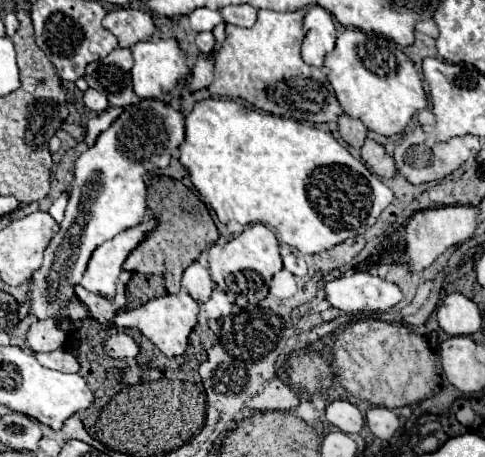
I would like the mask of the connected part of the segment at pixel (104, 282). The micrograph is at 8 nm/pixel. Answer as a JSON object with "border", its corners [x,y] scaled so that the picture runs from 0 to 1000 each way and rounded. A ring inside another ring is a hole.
{"border":[[[318,484],[289,488],[272,501],[252,505],[235,523],[219,527],[219,536],[206,536],[186,562],[181,589],[169,611],[169,628],[186,641],[231,654],[239,637],[239,611],[252,593],[256,567],[301,519],[301,510],[313,505],[318,492],[322,492]]]}

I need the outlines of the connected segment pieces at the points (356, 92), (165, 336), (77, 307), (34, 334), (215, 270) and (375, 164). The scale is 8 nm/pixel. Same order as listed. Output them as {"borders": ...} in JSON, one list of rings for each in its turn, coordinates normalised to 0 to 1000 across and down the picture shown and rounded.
{"borders":[[[[713,63],[709,72],[697,77],[693,85],[693,103],[685,116],[672,120],[668,147],[676,151],[676,177],[689,195],[689,208],[705,234],[705,243],[718,256],[742,260],[763,287],[775,287],[779,295],[816,295],[825,287],[833,287],[833,278],[841,274],[841,265],[849,260],[849,252],[866,239],[874,239],[882,230],[874,190],[870,190],[870,173],[854,147],[854,138],[825,112],[825,103],[775,72],[763,72],[763,81],[738,63]]],[[[363,641],[363,646],[338,646],[326,654],[305,659],[297,672],[272,676],[256,685],[264,694],[264,716],[297,729],[342,781],[367,781],[379,777],[388,759],[388,737],[408,707],[408,663],[388,641]]],[[[153,654],[153,659],[140,667],[136,685],[140,685],[144,694],[165,694],[165,698],[181,698],[181,694],[186,694],[186,685],[181,685],[177,667],[173,667],[173,663],[165,663],[161,654]]],[[[111,698],[99,702],[70,702],[58,720],[58,759],[70,772],[95,772],[124,764],[128,751],[136,746],[136,733],[120,720],[120,707]]],[[[511,492],[491,519],[466,536],[437,536],[429,549],[429,575],[441,619],[458,637],[487,646],[511,646],[515,654],[540,654],[553,646],[557,611],[581,589],[581,562],[573,554],[573,523],[548,492]]],[[[755,304],[755,313],[746,317],[746,348],[759,365],[767,365],[767,374],[792,392],[804,392],[816,383],[816,365],[812,365],[812,348],[792,330],[788,317],[779,317],[775,309]]]]}

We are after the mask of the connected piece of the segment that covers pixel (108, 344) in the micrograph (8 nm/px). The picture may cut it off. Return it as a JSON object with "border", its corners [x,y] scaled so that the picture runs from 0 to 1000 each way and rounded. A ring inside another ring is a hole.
{"border":[[[243,729],[239,737],[227,737],[214,746],[214,772],[231,786],[280,786],[280,777],[289,772],[285,755],[272,746],[272,737],[264,737],[260,729]]]}

